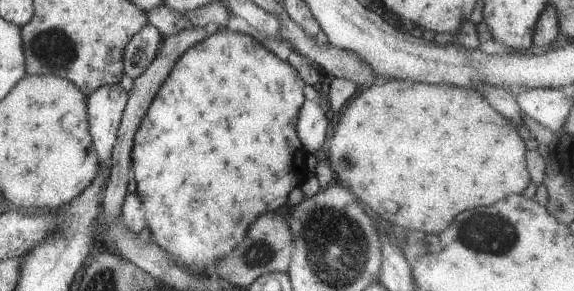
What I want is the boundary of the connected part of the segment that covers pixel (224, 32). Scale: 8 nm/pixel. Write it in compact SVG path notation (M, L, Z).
M226 26L220 28L208 38L205 37L201 42L190 46L177 59L175 66L173 66L161 88L154 96L135 133L131 158L136 182L135 193L140 198L142 209L145 211L144 221L152 234L151 240L174 259L178 265L186 267L192 273L211 275L215 263L219 259L230 256L233 249L244 242L247 230L257 220L257 216L261 216L269 210L283 208L287 204L289 192L295 187L300 187L308 178L309 170L305 158L309 154L305 152L298 134L295 132L299 109L306 101L303 88L305 88L305 82L288 61L279 59L262 45L260 40L243 33L231 31Z

